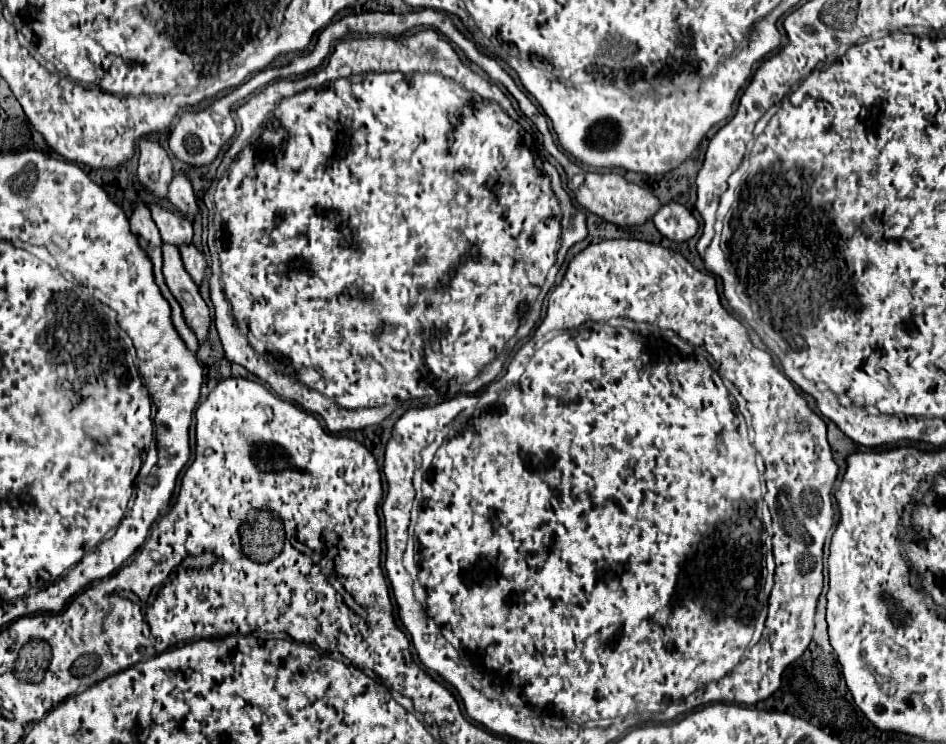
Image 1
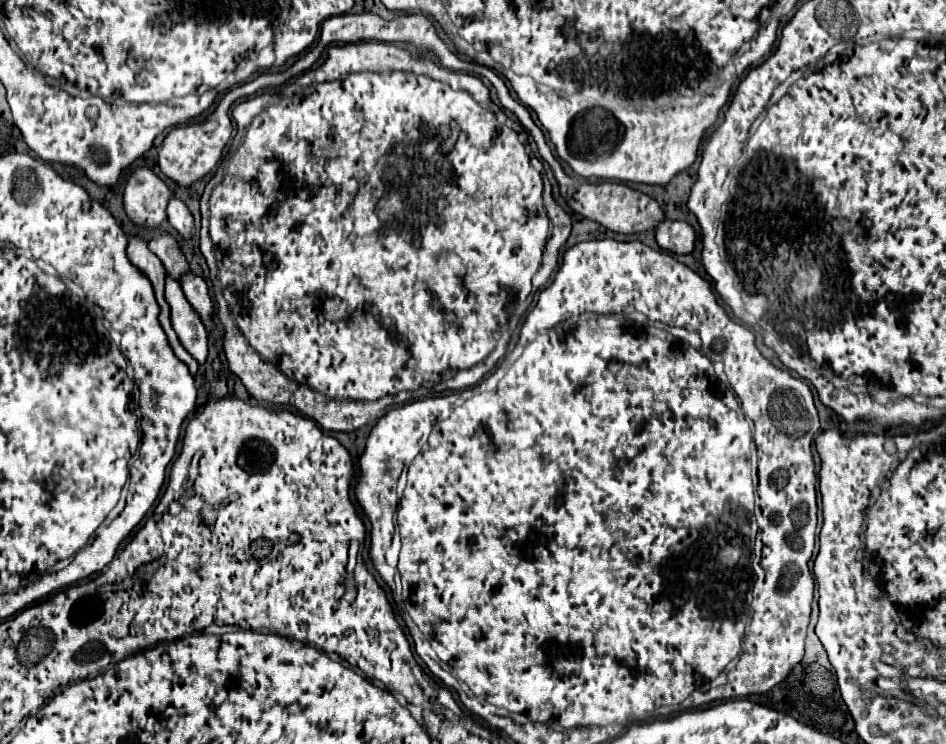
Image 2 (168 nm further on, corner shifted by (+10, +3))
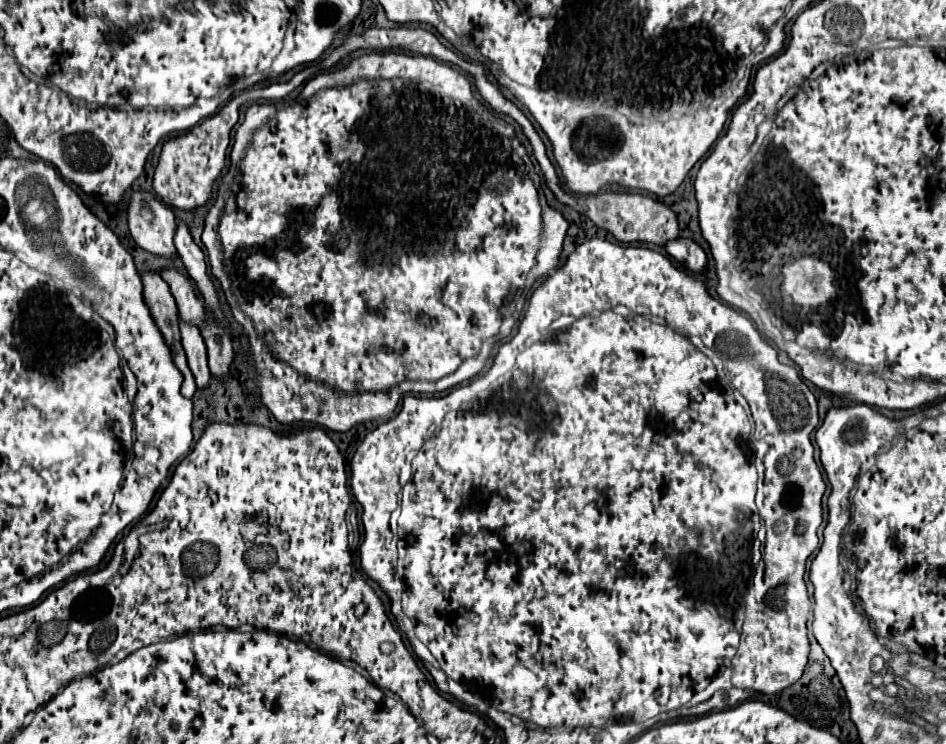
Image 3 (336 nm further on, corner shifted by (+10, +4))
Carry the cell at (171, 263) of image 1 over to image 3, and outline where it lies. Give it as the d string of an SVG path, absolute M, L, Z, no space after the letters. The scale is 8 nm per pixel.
M179 318L179 330L181 330L181 342L189 360L189 368L195 376L197 388L203 388L209 382L209 366L207 366L207 350L205 350L205 342L201 338L201 332L197 332L199 328L191 322L185 322L183 318Z

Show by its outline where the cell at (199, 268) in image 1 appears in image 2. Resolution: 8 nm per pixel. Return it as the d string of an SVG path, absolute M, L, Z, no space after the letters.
M189 273L189 275L181 277L181 287L183 287L183 293L185 293L187 301L191 303L191 307L201 317L207 333L211 333L213 325L215 325L213 323L213 301L209 297L205 281L201 277L197 277L195 273Z

